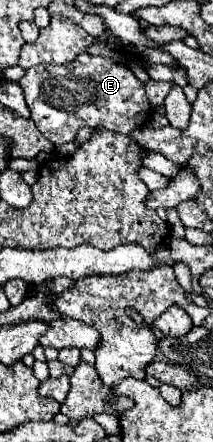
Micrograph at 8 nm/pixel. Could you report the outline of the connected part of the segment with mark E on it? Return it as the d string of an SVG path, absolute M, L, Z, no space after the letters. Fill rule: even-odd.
M80 54L74 62L56 66L40 64L20 78L26 104L32 112L32 120L46 140L54 146L62 146L74 140L82 126L104 126L112 132L130 134L142 126L150 116L150 102L144 92L144 84L124 64L124 60L110 60L92 54Z

